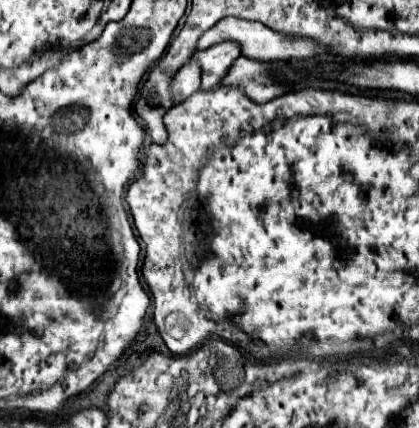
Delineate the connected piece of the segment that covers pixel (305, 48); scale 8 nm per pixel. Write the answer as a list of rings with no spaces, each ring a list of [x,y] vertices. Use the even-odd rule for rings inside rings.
[[[224,18],[214,28],[204,32],[204,36],[198,42],[198,50],[206,50],[214,44],[234,40],[242,46],[242,54],[248,58],[260,58],[260,60],[290,60],[290,58],[310,58],[328,50],[322,50],[316,42],[310,42],[310,38],[286,38],[286,34],[278,34],[278,30],[270,30],[268,26],[262,26],[254,20],[240,20],[240,18]]]

